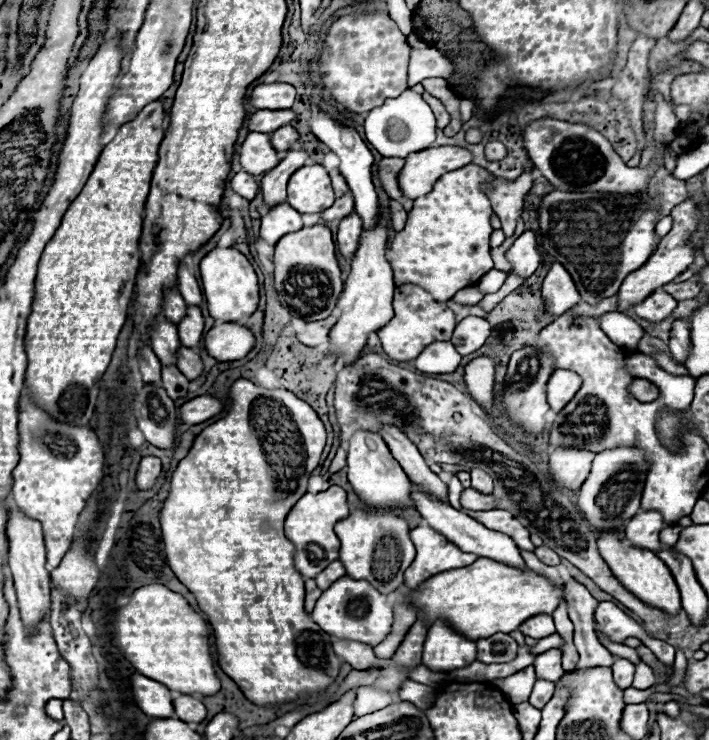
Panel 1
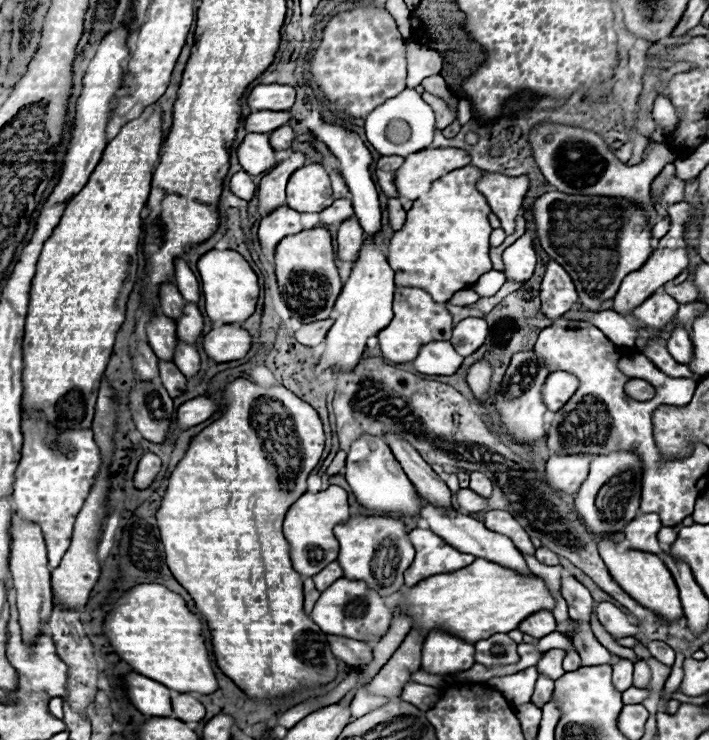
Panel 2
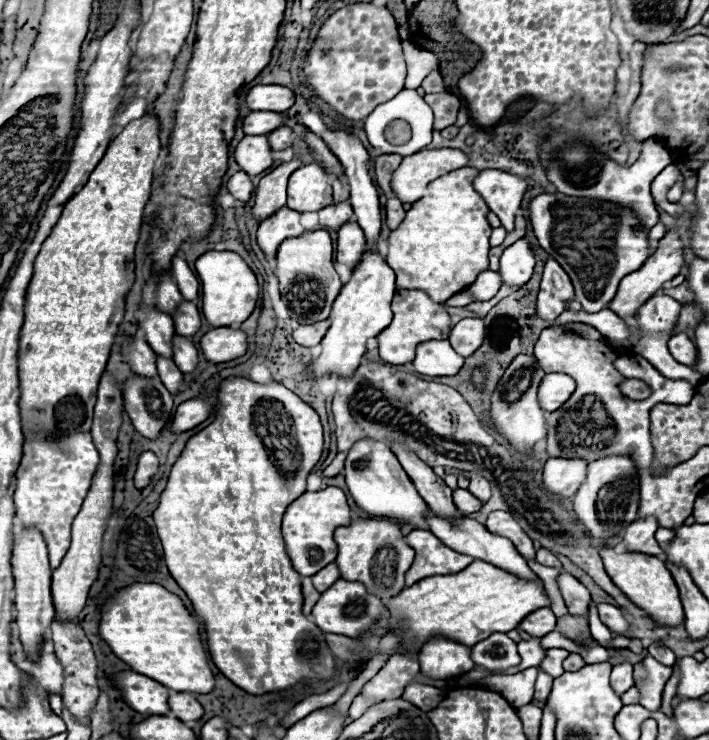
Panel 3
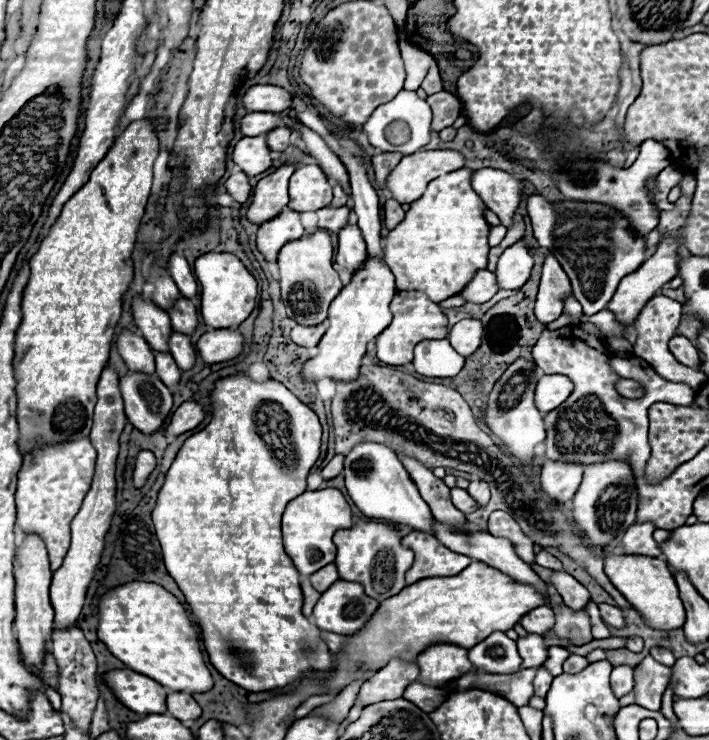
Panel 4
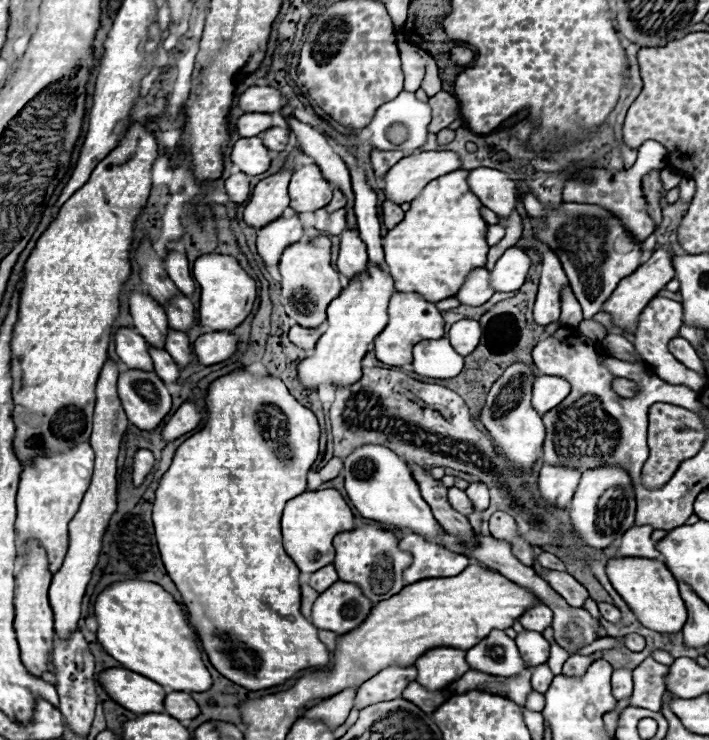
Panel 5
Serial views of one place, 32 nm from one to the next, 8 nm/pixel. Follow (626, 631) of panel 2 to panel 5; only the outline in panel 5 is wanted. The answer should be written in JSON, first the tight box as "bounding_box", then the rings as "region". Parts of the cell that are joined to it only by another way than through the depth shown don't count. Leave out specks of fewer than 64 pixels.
{"bounding_box":[598,602,620,624],"region":[[[598,602],[598,608],[600,608],[600,614],[604,620],[612,622],[612,624],[618,624],[620,622],[620,610],[612,604],[606,604],[606,602]]]}

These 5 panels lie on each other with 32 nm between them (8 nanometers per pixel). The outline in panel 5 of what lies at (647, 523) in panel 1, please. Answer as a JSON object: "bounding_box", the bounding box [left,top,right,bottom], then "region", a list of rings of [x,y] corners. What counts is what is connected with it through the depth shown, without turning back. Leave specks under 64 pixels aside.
{"bounding_box":[618,526,660,558],"region":[[[632,526],[624,536],[620,544],[618,556],[642,556],[642,558],[660,558],[660,552],[656,552],[656,542],[652,542],[650,534],[654,532],[652,526]]]}

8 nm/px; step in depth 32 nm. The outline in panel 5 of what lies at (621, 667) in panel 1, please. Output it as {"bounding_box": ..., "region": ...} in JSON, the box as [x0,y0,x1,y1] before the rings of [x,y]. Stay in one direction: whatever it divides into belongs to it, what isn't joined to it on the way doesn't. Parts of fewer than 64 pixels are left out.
{"bounding_box":[612,668,632,700],"region":[[[618,668],[612,672],[612,694],[616,696],[616,700],[632,694],[632,670]]]}

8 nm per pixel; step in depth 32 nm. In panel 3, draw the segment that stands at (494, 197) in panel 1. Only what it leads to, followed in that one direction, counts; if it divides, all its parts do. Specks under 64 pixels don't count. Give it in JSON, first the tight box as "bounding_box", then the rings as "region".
{"bounding_box":[474,174,528,232],"region":[[[478,174],[474,188],[476,192],[482,194],[490,210],[500,218],[506,232],[512,232],[514,216],[528,188],[526,178],[508,176],[508,174],[490,174],[490,188],[488,188],[488,174]]]}

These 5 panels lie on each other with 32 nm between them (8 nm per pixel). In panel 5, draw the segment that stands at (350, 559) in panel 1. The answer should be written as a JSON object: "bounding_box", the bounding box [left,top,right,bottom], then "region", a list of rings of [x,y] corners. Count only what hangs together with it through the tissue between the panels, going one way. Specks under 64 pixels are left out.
{"bounding_box":[334,524,412,602],"region":[[[364,524],[348,532],[340,532],[334,536],[334,548],[336,548],[336,572],[340,580],[360,584],[364,596],[372,598],[374,602],[382,602],[388,596],[398,594],[406,584],[402,578],[402,572],[412,562],[412,554],[400,550],[398,536],[382,528],[380,524]]]}

